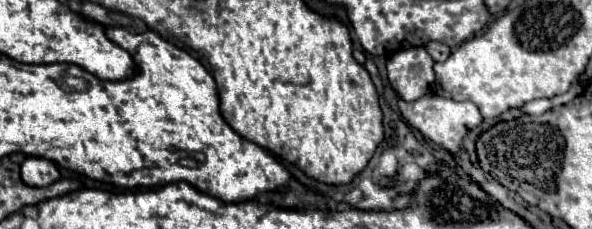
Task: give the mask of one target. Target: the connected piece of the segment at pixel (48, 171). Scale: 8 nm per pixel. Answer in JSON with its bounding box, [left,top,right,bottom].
[21,156,61,188]

